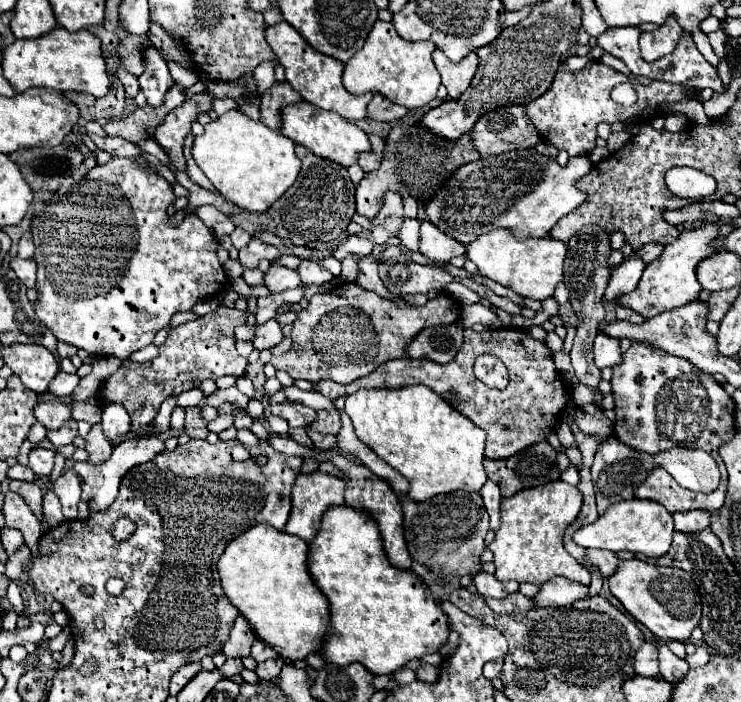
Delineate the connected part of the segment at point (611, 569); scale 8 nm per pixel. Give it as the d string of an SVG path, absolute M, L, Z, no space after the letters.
M589 549L589 561L599 567L603 577L611 577L619 565L619 557L613 551L601 551L601 549Z

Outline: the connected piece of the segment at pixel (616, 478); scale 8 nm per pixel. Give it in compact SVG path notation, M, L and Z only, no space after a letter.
M615 435L609 437L605 443L601 443L595 453L593 467L591 467L591 477L593 477L593 485L595 485L595 497L597 497L597 511L603 513L607 507L611 507L619 501L633 499L637 485L641 485L641 481L645 481L645 475L649 475L651 469L655 469L655 467L657 467L657 463L655 463L653 455L641 453L637 449L629 449L627 445L617 441Z

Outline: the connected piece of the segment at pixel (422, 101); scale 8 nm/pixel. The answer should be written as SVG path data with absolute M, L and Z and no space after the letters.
M375 21L365 45L345 63L343 85L349 93L383 93L389 101L405 105L407 109L417 109L435 99L441 85L439 71L433 65L431 53L435 45L431 41L405 41L397 35L393 23Z

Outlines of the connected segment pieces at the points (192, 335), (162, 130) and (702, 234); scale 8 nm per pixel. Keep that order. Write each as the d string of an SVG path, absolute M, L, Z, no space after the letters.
M219 305L217 311L197 317L195 321L187 321L179 327L173 327L159 347L159 355L147 363L123 361L117 373L109 375L109 379L101 387L101 397L105 401L119 401L131 415L131 433L143 435L145 427L153 423L159 413L161 403L169 395L179 395L193 387L199 387L205 379L217 379L223 375L241 377L245 373L245 359L241 359L235 351L235 335L233 329L246 322L246 312Z
M207 91L191 95L181 107L173 109L163 123L155 131L155 141L167 151L173 165L185 171L185 157L183 157L183 143L185 137L191 133L191 123L197 121L199 113L209 113L213 109L213 95Z
M707 223L703 227L685 229L673 243L665 245L665 251L653 263L645 267L637 289L633 293L621 295L617 303L641 313L645 319L651 319L653 315L659 315L663 311L670 311L698 299L702 287L697 281L697 265L705 257L717 253L711 241L719 237L719 227L721 227L719 223Z

